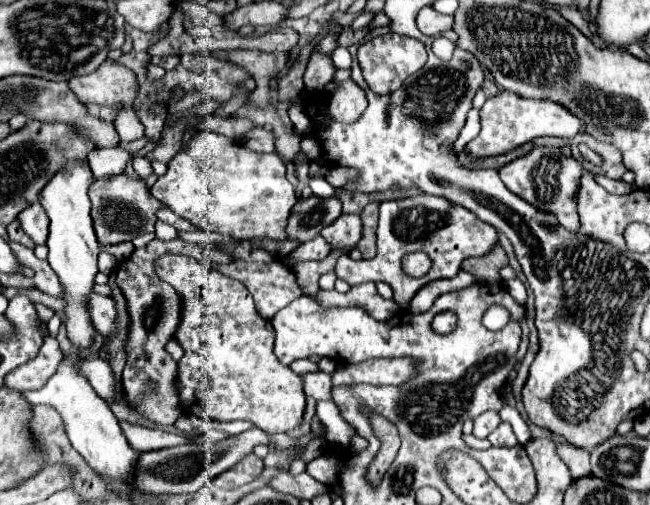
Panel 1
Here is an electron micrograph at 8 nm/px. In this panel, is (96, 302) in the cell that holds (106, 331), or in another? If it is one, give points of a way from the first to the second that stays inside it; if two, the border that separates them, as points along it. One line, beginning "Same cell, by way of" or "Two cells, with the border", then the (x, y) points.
Same cell, by way of (100, 320)

